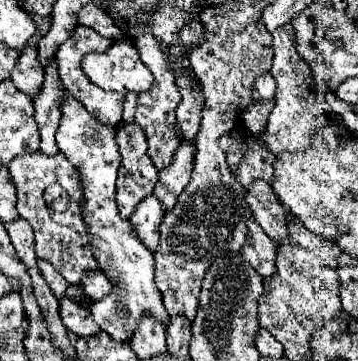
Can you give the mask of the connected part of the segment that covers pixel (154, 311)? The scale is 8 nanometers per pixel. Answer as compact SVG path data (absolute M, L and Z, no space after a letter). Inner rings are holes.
M65 95L61 101L61 111L63 117L57 131L57 147L79 169L83 189L81 213L89 229L89 243L93 247L93 255L97 255L99 269L107 275L113 287L105 299L93 301L89 305L89 313L101 331L109 333L113 341L125 343L133 337L139 319L145 315L159 319L163 327L167 327L171 321L163 307L161 293L153 281L155 259L153 253L139 243L129 219L123 219L115 205L115 181L117 169L121 165L121 153L115 141L117 127L97 123L97 119L93 119L93 115L89 115L85 107L81 107L81 103L77 103L77 99L71 95Z

